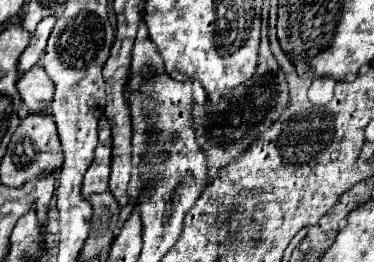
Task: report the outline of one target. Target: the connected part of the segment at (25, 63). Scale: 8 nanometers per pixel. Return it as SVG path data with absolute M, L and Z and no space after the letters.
M49 16L49 18L45 18L45 20L39 22L39 26L37 26L37 30L35 30L35 34L33 34L29 46L27 46L25 52L19 56L19 62L17 62L19 74L25 74L27 70L31 70L31 68L39 62L39 58L41 58L41 54L43 54L43 50L45 50L47 38L49 38L49 34L51 34L53 24L55 24L55 16Z

